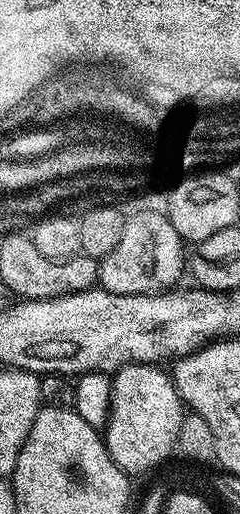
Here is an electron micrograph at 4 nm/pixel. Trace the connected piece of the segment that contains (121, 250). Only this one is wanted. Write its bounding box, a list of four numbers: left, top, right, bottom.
[98,211,188,295]

